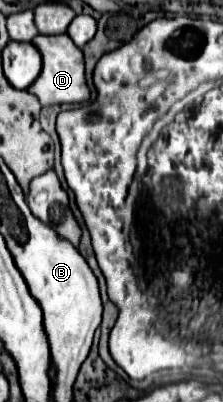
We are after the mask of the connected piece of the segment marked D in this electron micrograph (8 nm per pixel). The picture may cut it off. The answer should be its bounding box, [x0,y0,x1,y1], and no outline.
[27,34,91,106]

